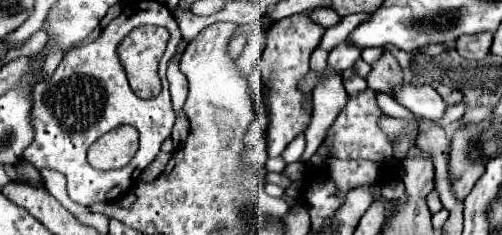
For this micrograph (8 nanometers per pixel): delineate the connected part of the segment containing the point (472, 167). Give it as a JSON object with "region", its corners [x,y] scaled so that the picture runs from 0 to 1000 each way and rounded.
{"region":[[[958,528],[950,536],[918,536],[906,553],[894,621],[894,766],[898,800],[914,860],[938,817],[938,791],[962,740],[962,689],[934,689],[938,587],[958,562]]]}

